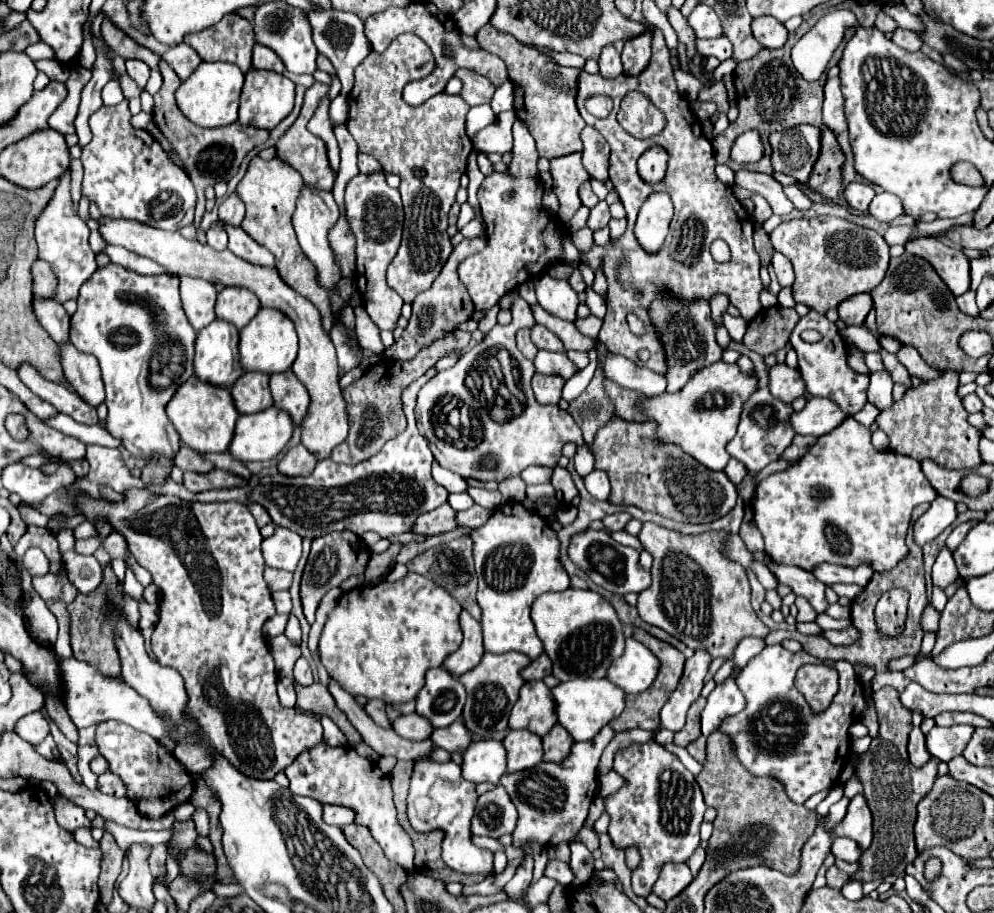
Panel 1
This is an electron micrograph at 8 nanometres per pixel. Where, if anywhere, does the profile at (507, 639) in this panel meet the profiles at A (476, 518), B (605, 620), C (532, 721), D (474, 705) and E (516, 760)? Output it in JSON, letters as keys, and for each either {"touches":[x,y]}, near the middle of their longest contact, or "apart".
{"A":{"touches":[484,522]},"B":{"touches":[532,618]},"C":"apart","D":{"touches":[510,651]},"E":"apart"}

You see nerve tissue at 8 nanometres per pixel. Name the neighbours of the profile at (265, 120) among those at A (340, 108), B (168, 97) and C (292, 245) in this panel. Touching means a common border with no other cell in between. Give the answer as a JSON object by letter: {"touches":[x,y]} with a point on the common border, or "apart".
{"A":"apart","B":{"touches":[247,124]},"C":"apart"}

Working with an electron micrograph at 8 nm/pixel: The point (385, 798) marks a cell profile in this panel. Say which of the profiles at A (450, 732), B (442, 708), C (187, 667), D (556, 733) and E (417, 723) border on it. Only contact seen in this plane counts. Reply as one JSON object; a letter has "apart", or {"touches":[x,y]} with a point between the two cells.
{"A":"apart","B":"apart","C":{"touches":[302,751]},"D":"apart","E":"apart"}

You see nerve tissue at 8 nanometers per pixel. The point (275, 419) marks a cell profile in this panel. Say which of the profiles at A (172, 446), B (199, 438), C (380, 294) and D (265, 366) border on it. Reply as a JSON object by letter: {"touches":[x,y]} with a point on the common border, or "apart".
{"A":"apart","B":{"touches":[233,432]},"C":"apart","D":"apart"}

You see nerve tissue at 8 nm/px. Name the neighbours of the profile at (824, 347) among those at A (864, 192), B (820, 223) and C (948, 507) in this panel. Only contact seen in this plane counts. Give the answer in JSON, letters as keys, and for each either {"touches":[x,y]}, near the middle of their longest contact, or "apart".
{"A":"apart","B":{"touches":[818,311]},"C":"apart"}

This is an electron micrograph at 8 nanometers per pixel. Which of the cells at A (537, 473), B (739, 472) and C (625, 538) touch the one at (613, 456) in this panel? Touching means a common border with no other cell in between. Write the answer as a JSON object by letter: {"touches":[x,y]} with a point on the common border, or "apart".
{"A":"apart","B":{"touches":[730,479]},"C":"apart"}

